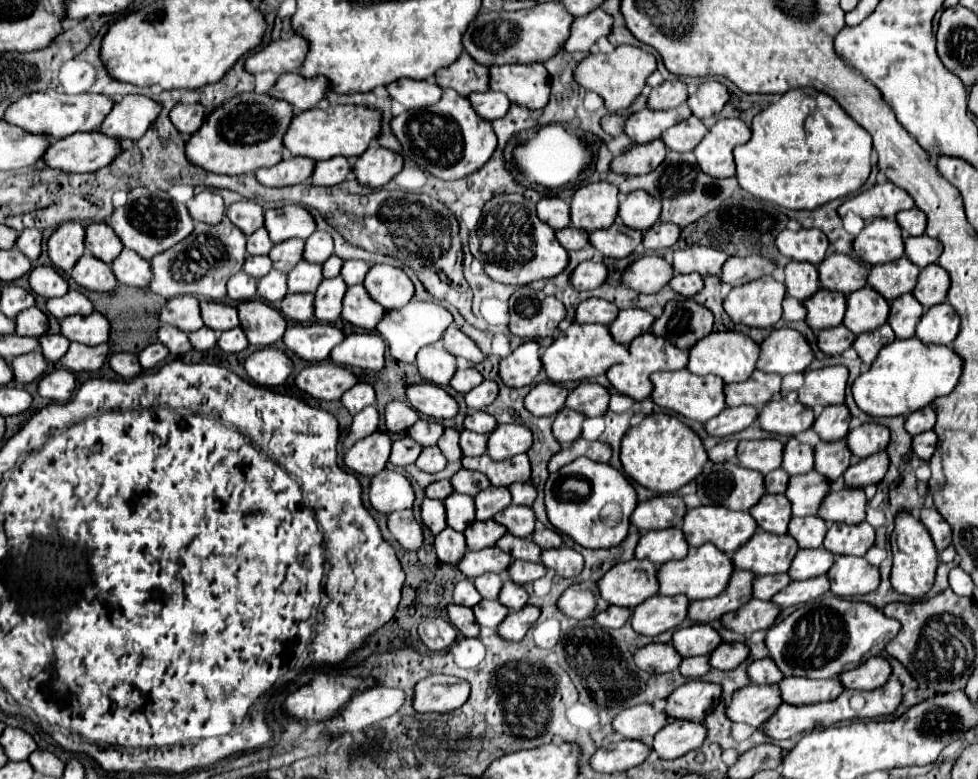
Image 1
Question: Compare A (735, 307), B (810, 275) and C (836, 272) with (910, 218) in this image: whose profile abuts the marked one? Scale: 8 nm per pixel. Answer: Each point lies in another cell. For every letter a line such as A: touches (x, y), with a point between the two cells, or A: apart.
A: apart
B: apart
C: apart

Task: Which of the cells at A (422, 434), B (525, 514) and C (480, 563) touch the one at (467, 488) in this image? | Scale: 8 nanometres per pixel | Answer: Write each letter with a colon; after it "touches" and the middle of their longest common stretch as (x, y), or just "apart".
A: apart
B: apart
C: apart

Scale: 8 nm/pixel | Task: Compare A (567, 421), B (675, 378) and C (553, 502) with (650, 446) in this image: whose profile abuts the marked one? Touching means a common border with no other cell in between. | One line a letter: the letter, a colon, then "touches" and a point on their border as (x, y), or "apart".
A: apart
B: touches (672, 413)
C: touches (626, 476)

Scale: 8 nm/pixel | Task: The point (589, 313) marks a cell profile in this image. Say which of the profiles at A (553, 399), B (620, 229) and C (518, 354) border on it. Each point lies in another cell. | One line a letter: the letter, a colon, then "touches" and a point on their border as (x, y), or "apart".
A: apart
B: apart
C: apart

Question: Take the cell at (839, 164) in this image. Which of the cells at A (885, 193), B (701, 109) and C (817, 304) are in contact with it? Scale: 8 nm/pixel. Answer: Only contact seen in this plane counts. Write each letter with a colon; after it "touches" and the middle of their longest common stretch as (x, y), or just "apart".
A: touches (853, 193)
B: apart
C: apart

